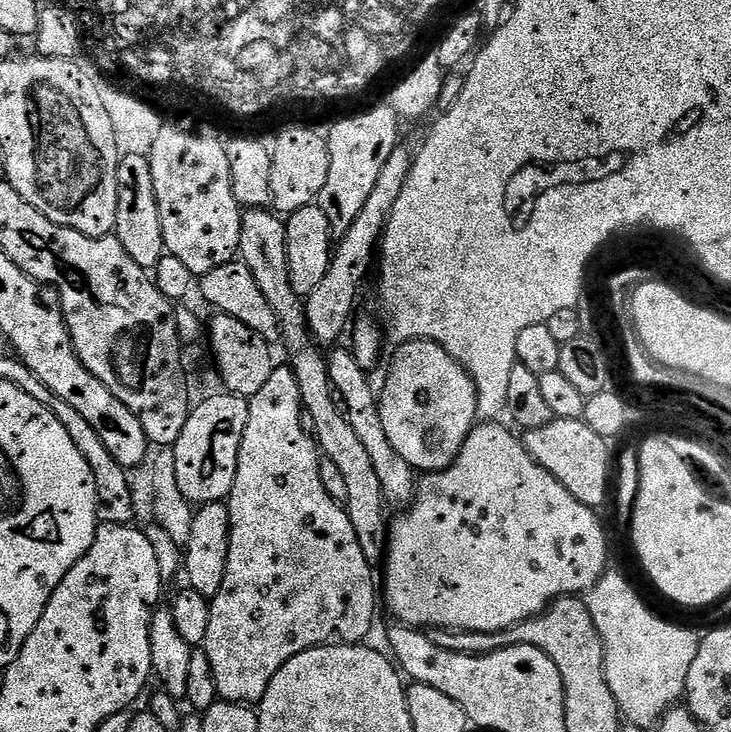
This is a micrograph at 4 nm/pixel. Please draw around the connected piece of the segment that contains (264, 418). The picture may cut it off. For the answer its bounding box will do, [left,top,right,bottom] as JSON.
[202,367,378,705]

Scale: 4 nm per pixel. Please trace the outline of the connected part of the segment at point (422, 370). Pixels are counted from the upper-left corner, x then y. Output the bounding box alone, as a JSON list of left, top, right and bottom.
[378,340,477,471]

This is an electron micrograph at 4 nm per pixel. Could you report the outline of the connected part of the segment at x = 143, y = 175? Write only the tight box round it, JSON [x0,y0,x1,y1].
[114,150,165,270]

